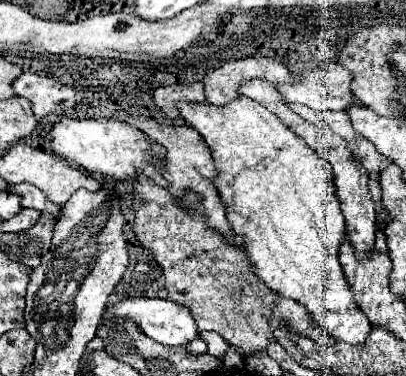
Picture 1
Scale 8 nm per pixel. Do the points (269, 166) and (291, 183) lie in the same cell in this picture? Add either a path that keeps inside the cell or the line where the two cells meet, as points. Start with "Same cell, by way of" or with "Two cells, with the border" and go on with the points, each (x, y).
Same cell, by way of (279, 179)

